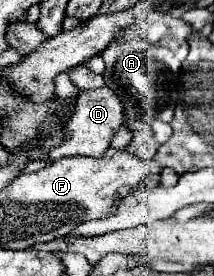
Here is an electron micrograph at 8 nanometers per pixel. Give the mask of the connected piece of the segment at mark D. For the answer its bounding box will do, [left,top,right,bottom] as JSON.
[48,89,124,163]

